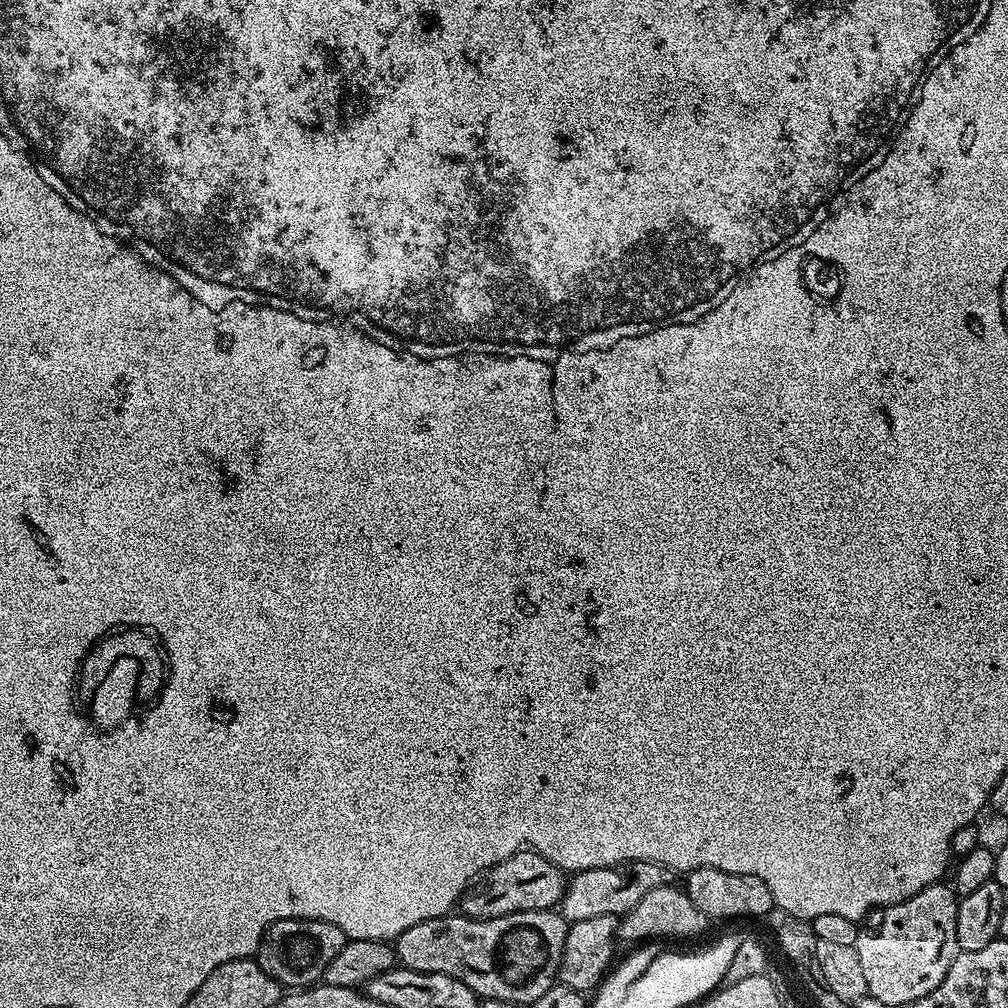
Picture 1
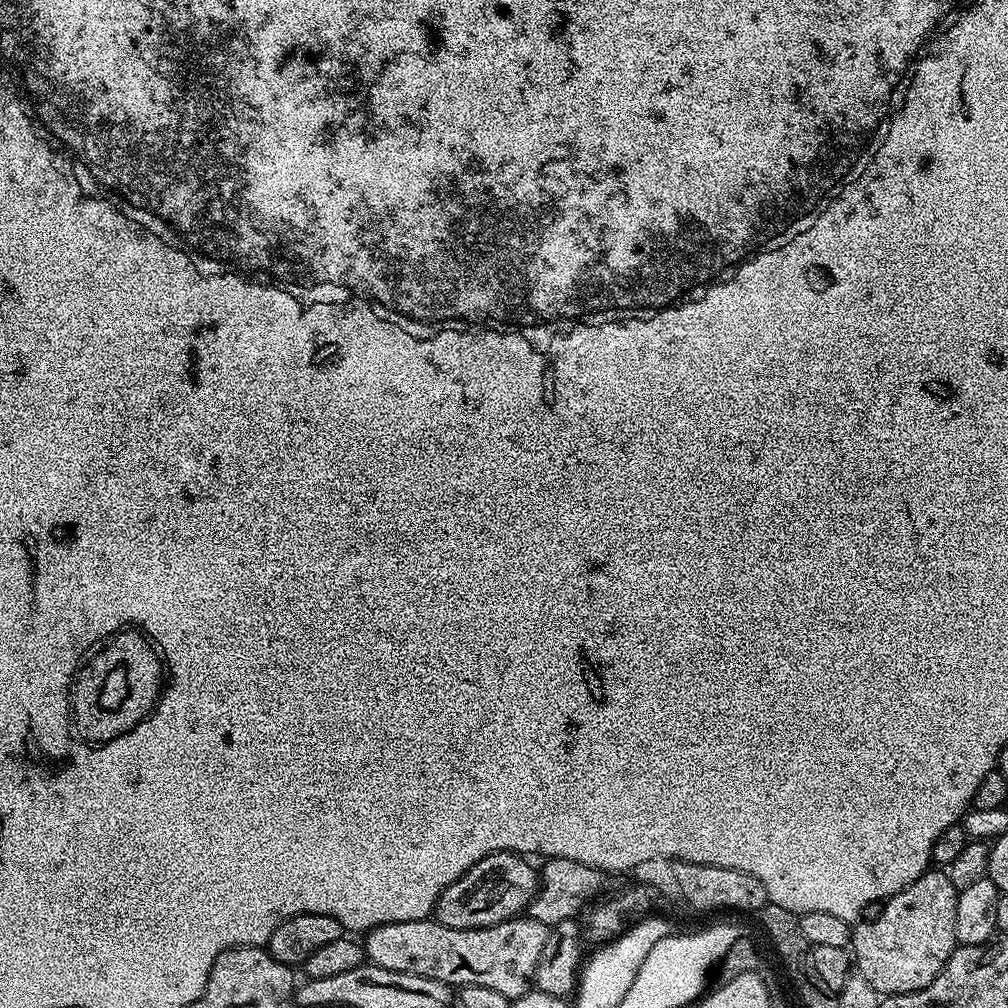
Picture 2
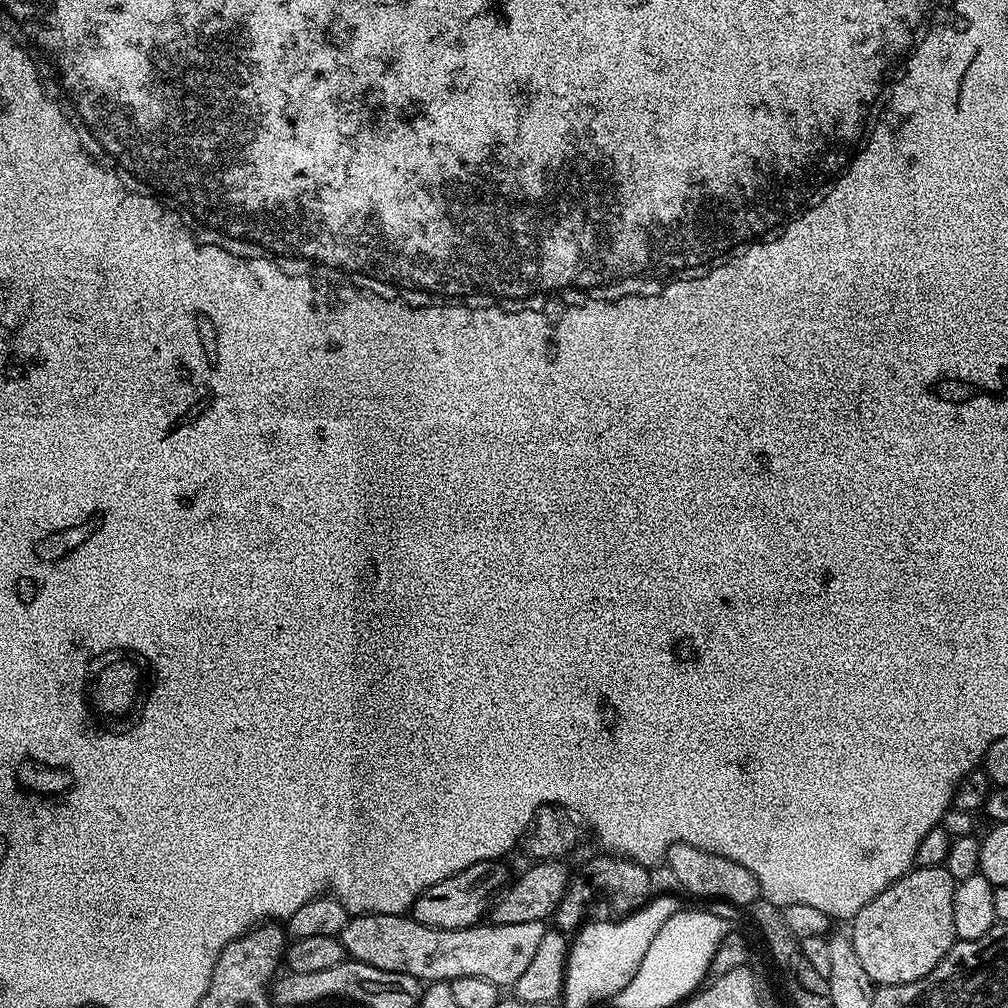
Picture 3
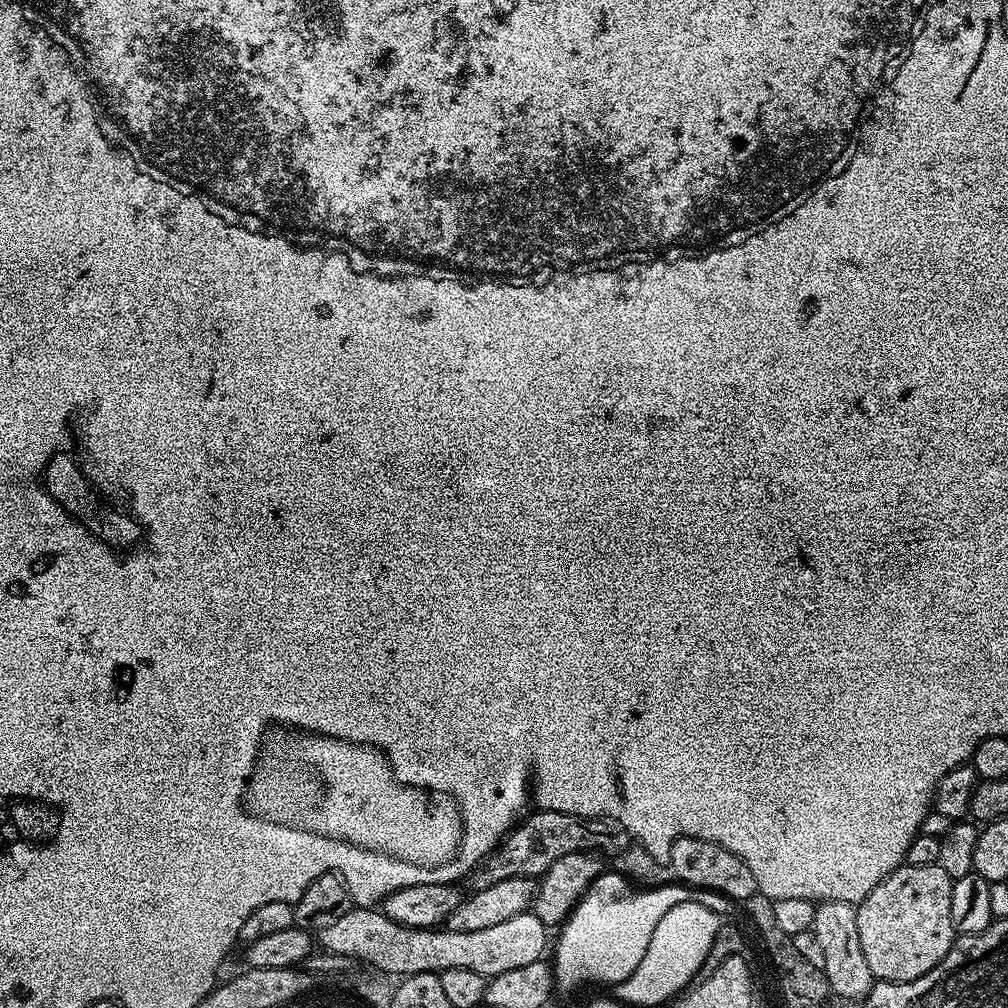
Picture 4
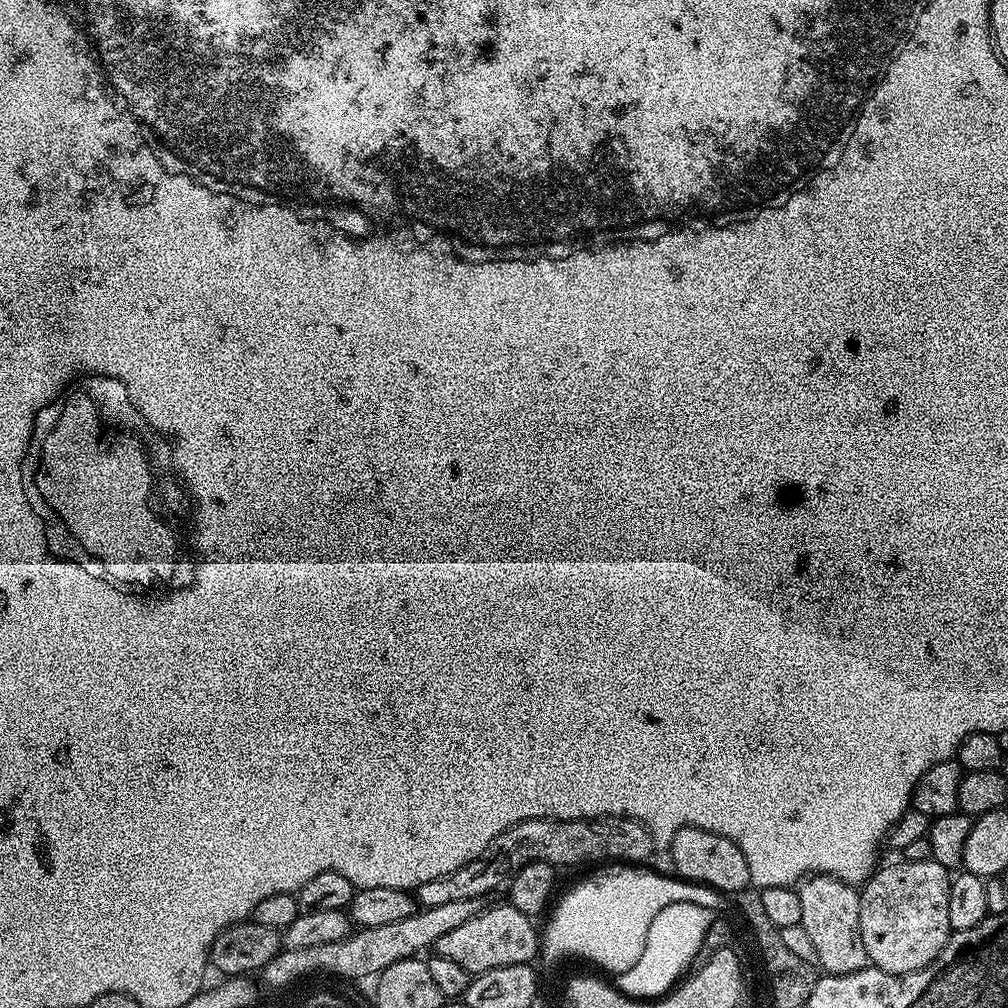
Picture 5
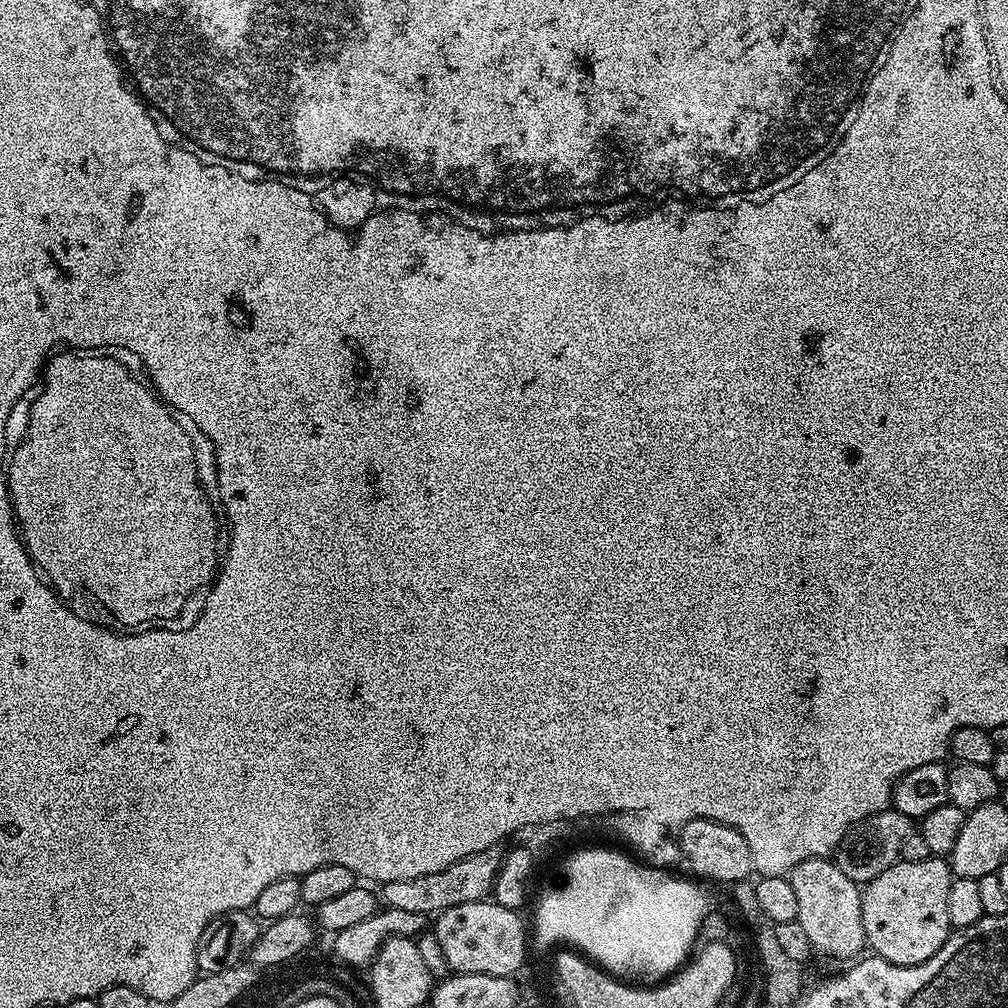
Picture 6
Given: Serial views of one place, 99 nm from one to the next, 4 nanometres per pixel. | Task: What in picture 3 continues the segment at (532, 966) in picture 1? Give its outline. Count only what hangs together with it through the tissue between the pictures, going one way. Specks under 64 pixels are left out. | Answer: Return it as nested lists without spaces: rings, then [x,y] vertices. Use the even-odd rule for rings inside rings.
[[[356,914],[349,919],[348,925],[339,934],[339,942],[351,959],[361,960],[363,964],[378,966],[378,970],[391,972],[409,972],[421,982],[451,982],[458,978],[490,978],[490,982],[501,986],[510,986],[518,982],[518,977],[530,966],[546,931],[545,921],[518,922],[514,926],[481,922],[474,928],[431,928],[422,926],[412,919],[411,915],[395,916],[394,914]]]

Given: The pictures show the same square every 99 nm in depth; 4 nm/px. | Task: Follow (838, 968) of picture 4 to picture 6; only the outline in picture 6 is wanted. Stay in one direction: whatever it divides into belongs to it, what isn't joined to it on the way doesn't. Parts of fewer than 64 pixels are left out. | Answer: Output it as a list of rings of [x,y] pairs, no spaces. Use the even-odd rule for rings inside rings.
[[[827,857],[806,859],[792,868],[787,877],[797,895],[798,914],[795,921],[802,926],[813,949],[817,953],[845,960],[861,955],[867,945],[862,926],[861,887]]]

